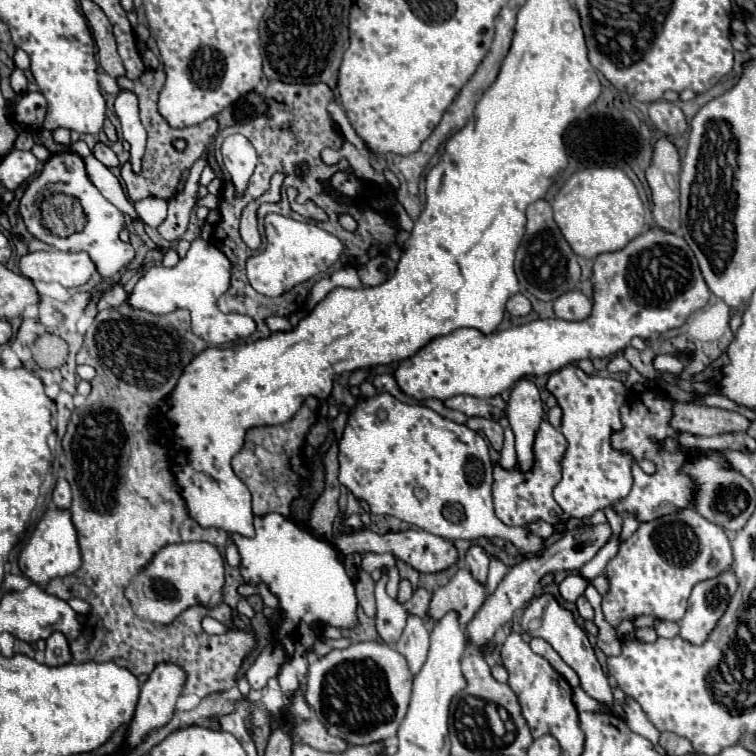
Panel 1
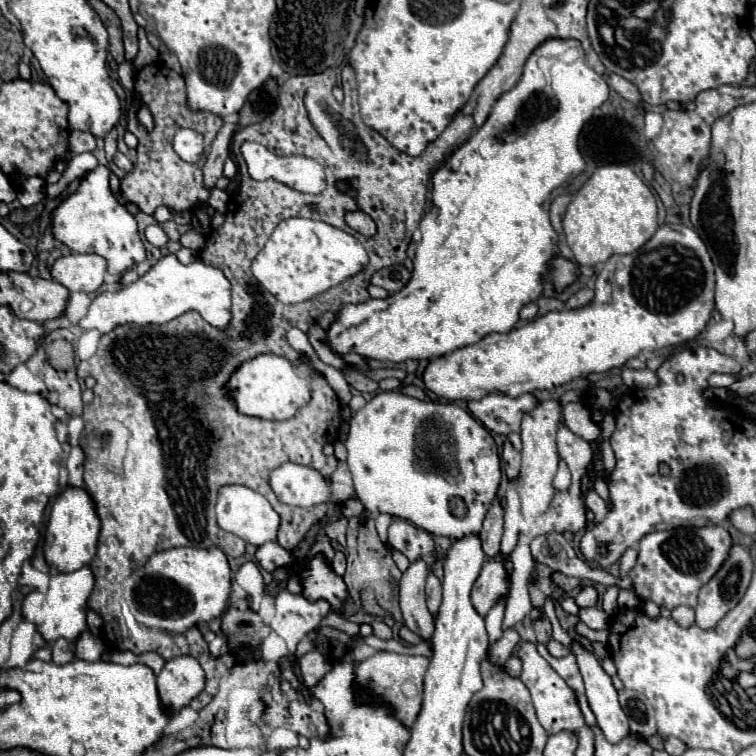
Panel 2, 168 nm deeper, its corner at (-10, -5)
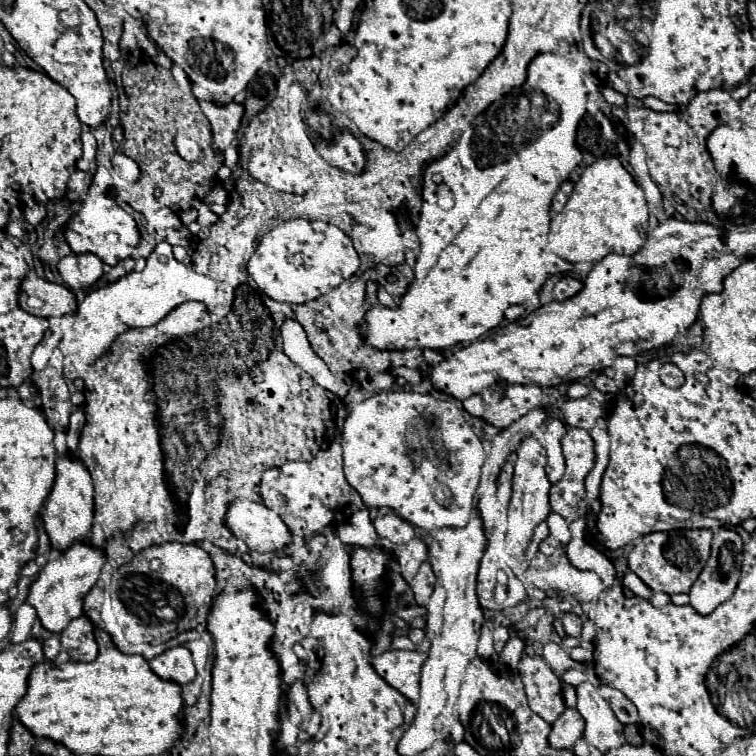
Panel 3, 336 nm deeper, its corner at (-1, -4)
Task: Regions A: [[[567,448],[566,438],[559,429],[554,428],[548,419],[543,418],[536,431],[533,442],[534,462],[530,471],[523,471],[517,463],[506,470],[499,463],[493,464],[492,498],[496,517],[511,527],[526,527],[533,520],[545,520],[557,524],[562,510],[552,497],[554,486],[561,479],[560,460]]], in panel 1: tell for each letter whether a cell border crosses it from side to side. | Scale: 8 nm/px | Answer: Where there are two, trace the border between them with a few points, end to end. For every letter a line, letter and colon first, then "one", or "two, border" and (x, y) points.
A: one

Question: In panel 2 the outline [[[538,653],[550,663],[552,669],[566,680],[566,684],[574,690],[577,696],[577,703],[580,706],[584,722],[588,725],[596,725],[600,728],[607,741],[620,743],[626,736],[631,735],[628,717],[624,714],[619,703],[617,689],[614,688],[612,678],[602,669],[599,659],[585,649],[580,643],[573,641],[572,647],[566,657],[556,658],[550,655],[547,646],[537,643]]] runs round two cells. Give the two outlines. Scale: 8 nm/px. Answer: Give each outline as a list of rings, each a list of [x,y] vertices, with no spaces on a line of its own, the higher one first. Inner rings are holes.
[[[573,641],[571,652],[577,659],[579,669],[585,683],[585,694],[588,700],[588,706],[592,709],[592,713],[596,717],[595,725],[600,728],[607,741],[610,743],[620,743],[626,736],[631,735],[631,729],[628,722],[628,717],[624,714],[622,706],[619,703],[617,689],[614,688],[612,678],[602,669],[602,664],[599,659],[585,649],[580,643]]]
[[[537,643],[536,648],[538,653],[550,663],[552,669],[566,680],[566,684],[574,690],[577,696],[577,703],[580,706],[584,722],[588,725],[595,725],[596,717],[592,713],[592,709],[588,706],[588,700],[585,694],[585,683],[578,666],[574,652],[569,652],[566,657],[556,658],[550,655],[547,646],[543,643]]]

